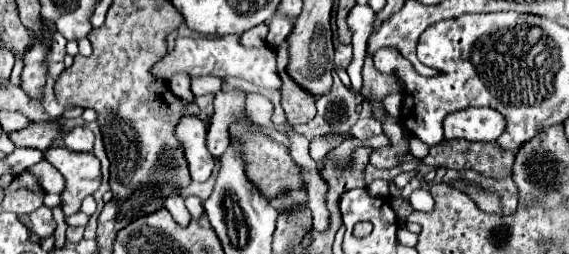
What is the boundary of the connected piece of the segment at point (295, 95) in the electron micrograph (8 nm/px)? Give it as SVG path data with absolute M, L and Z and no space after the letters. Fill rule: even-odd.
M282 71L280 75L282 79L282 87L280 87L280 95L282 95L282 109L286 113L286 121L290 125L298 125L298 123L308 123L314 115L316 115L316 99L308 93L304 93L290 77L286 71Z

